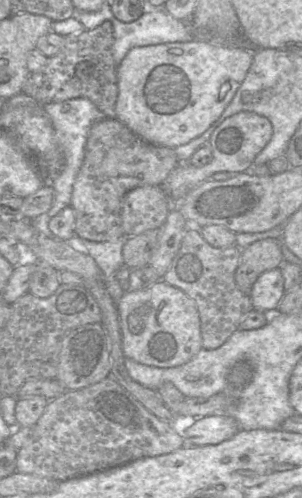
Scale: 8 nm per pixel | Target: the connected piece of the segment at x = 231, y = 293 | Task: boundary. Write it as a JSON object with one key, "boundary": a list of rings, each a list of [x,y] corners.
{"boundary":[[[190,226],[182,239],[178,253],[173,258],[162,280],[181,289],[197,305],[202,347],[207,350],[219,348],[236,330],[242,319],[253,309],[248,295],[237,286],[235,272],[241,260],[238,246],[216,248],[201,235],[201,228]]]}

